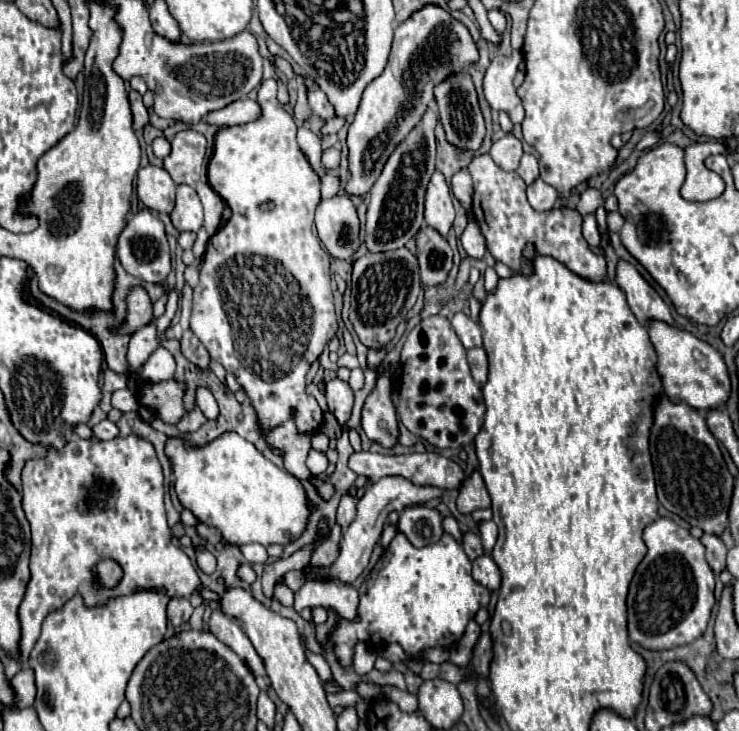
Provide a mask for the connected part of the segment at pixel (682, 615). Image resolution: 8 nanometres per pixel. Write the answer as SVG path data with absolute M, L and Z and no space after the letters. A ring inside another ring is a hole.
M670 518L648 524L644 542L648 552L636 568L628 592L628 636L652 650L690 644L706 630L714 606L714 572L704 558L704 546Z

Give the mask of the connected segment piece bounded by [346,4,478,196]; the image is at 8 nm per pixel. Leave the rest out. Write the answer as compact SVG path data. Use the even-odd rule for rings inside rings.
M426 4L424 8L416 10L408 20L404 20L394 30L394 44L392 44L388 64L386 64L384 72L366 86L360 106L358 106L358 112L348 128L348 160L350 160L352 178L346 184L346 192L350 196L366 196L366 192L372 188L372 184L380 176L390 154L396 150L398 144L402 144L406 140L410 130L414 130L420 124L428 106L434 104L434 100L436 100L434 88L438 84L442 84L446 78L450 78L452 74L460 74L460 72L468 70L476 62L478 62L478 48L468 32L468 28L460 20L456 20L448 10L444 10L442 6Z

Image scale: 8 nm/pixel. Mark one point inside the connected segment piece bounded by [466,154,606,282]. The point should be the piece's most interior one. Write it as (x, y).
(508, 223)

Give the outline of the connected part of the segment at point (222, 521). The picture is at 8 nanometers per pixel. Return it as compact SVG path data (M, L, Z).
M236 432L222 434L214 442L200 446L200 448L190 448L184 440L170 438L166 442L166 454L172 460L172 470L176 476L174 488L176 488L180 502L184 504L184 508L192 510L194 516L202 524L218 528L222 532L224 540L238 544L238 546L250 544L250 542L258 542L262 546L270 546L270 544L286 546L306 530L306 522L308 522L310 514L314 512L314 506L312 506L310 498L306 496L302 482L296 476L292 476L286 470L272 464L268 458L264 458L254 448L254 444L250 444Z

